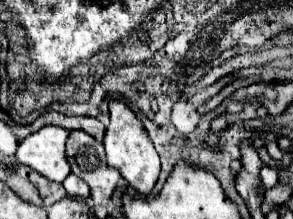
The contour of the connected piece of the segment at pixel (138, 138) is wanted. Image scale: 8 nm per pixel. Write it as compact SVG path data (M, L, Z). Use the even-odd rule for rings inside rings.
M120 100L110 102L110 126L106 128L104 136L104 148L106 148L106 158L108 166L116 168L122 178L138 190L142 196L148 196L160 176L160 158L154 150L152 140L148 138L142 122L134 116L134 112Z

